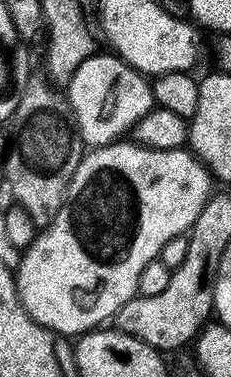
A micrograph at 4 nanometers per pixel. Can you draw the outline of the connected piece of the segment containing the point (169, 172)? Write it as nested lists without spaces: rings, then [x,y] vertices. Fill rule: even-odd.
[[[115,141],[109,143],[107,147],[96,147],[87,150],[79,161],[79,167],[72,176],[66,189],[64,206],[56,213],[54,219],[44,229],[39,230],[35,235],[32,245],[21,252],[16,268],[16,280],[19,300],[23,303],[24,309],[41,326],[47,327],[55,334],[65,337],[77,337],[85,335],[87,331],[92,331],[103,326],[105,319],[113,320],[118,314],[118,310],[130,299],[138,294],[138,281],[140,272],[144,265],[148,265],[153,259],[158,258],[160,249],[172,241],[172,237],[186,235],[191,225],[200,217],[200,209],[204,209],[207,199],[212,194],[212,176],[197,155],[189,149],[179,149],[177,151],[161,151],[151,147],[143,147],[140,143],[133,141]]]

